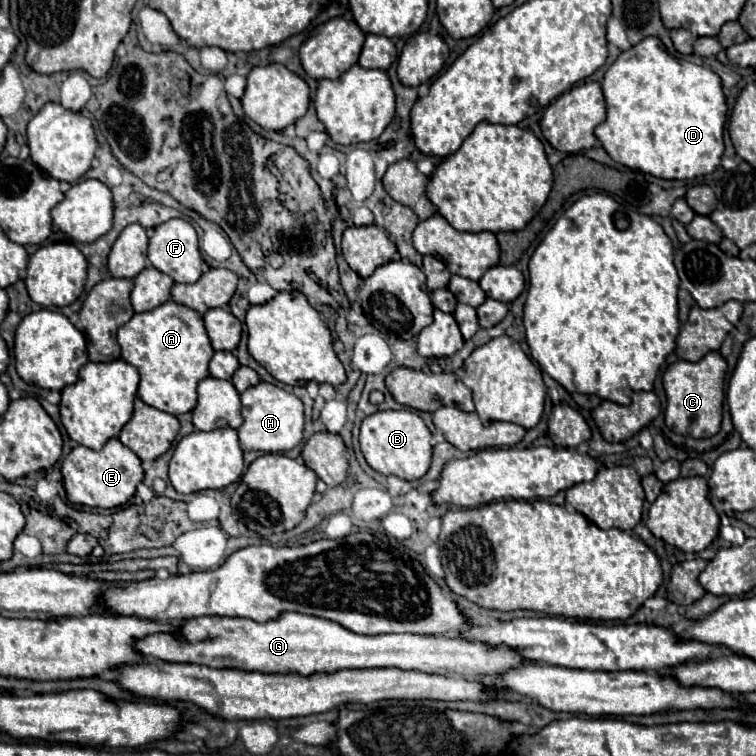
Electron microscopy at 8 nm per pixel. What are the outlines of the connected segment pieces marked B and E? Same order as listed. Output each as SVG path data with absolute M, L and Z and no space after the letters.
M382 410L366 416L360 426L360 450L366 462L380 474L394 474L404 480L418 480L430 468L432 434L424 420L412 410Z
M110 438L102 450L90 450L86 446L76 446L62 462L62 478L66 496L72 504L84 504L90 508L121 507L134 496L136 486L144 478L140 458L126 448L118 438Z

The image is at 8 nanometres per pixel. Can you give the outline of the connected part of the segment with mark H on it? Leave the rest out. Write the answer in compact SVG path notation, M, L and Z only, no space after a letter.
M258 382L256 386L240 394L240 398L242 398L244 424L238 428L238 438L240 438L240 448L244 452L248 450L286 452L302 442L304 408L302 408L302 402L294 394L282 390L276 384Z

